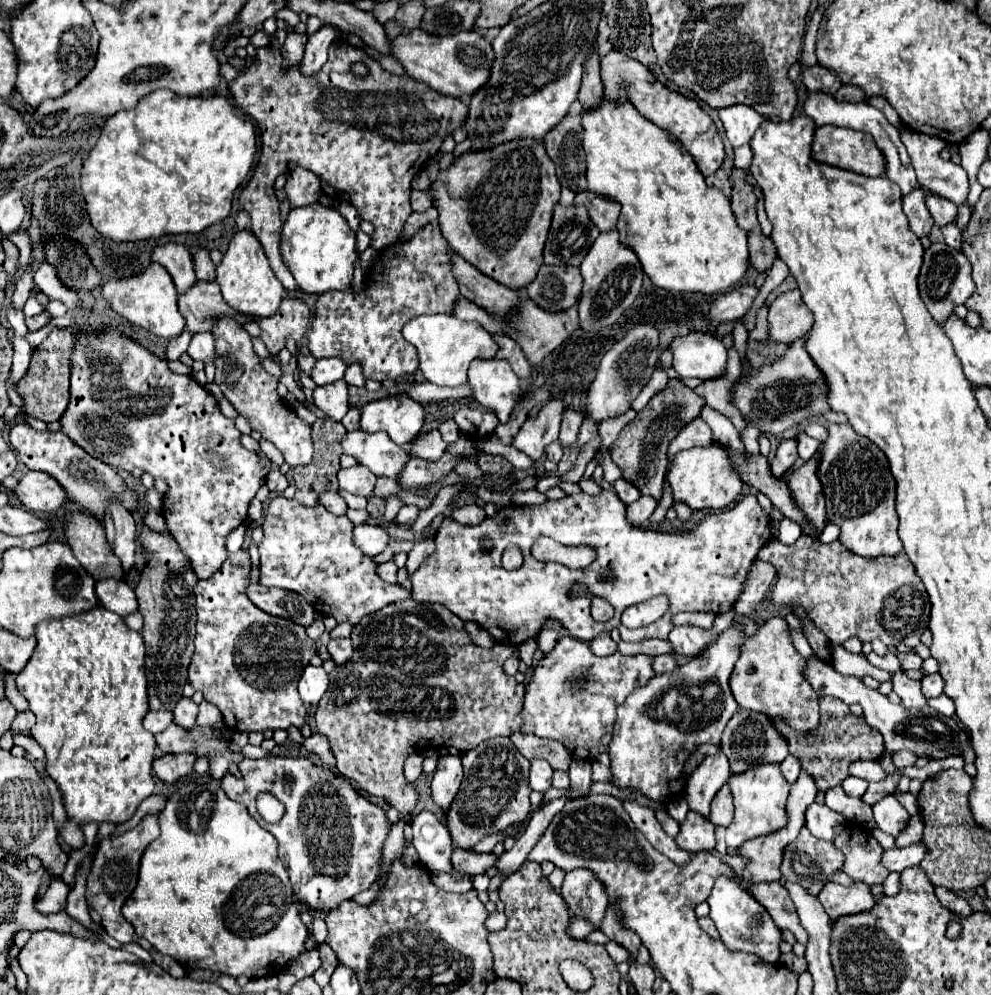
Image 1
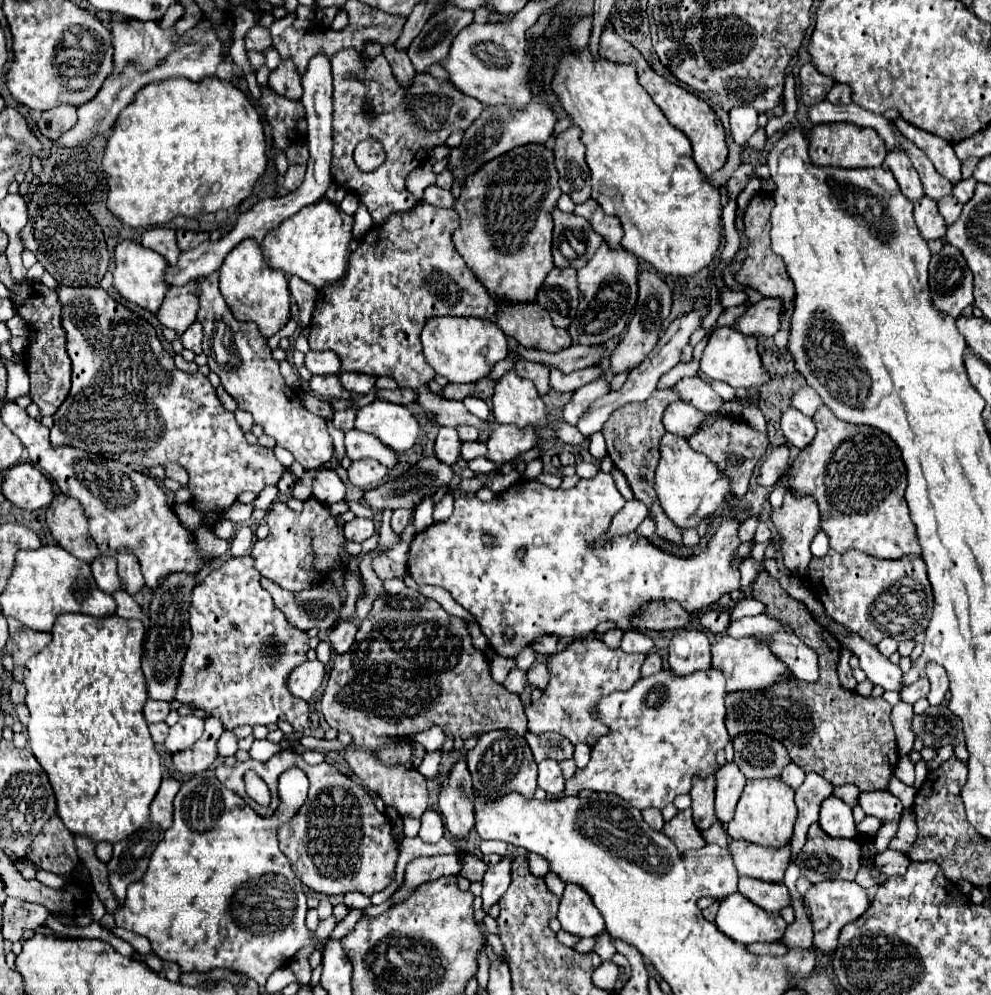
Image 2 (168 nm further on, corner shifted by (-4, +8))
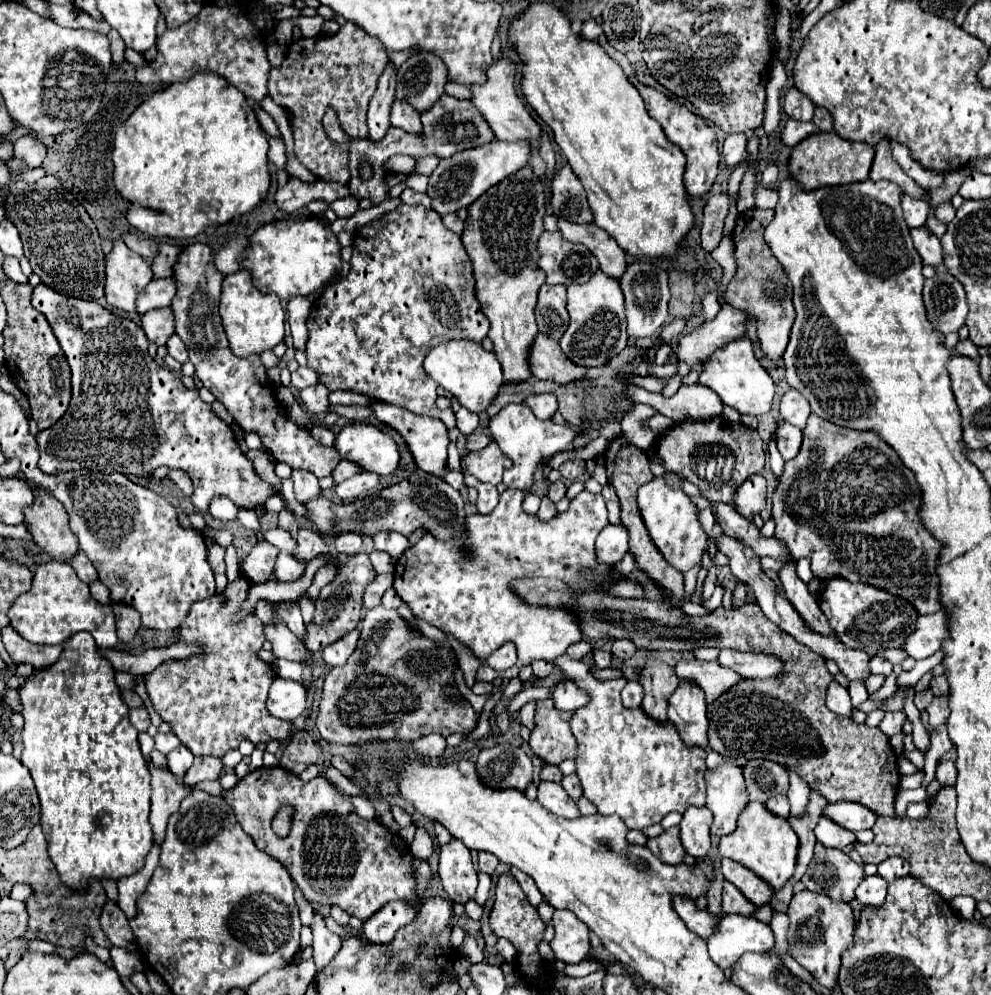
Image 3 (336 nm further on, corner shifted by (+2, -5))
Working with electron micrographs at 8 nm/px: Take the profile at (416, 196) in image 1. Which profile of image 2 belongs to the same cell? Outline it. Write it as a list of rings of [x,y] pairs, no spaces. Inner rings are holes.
[[[430,185],[426,191],[424,191],[424,197],[422,197],[422,201],[426,201],[426,203],[432,203],[432,205],[436,205],[436,207],[446,207],[446,209],[454,209],[454,197],[452,197],[452,193],[450,191],[444,191],[444,189],[440,189],[440,187],[436,187],[436,185]]]

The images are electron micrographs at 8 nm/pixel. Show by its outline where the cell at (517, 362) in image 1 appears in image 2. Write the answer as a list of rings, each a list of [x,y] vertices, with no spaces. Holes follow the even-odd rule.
[[[510,353],[510,357],[516,359],[516,373],[524,379],[530,379],[540,395],[546,395],[552,387],[550,387],[550,379],[548,379],[548,369],[542,363],[532,363],[526,359],[518,359],[514,353]]]

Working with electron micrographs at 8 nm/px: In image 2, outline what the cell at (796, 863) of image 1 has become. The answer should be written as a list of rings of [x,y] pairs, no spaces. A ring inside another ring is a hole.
[[[814,823],[796,865],[810,883],[828,879],[854,881],[860,869],[860,845],[856,839],[826,837],[820,825]]]

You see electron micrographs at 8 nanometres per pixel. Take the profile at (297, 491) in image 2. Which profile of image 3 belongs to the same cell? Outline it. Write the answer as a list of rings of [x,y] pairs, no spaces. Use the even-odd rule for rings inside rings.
[[[282,510],[282,512],[280,512],[278,526],[282,526],[282,528],[290,530],[290,532],[292,532],[292,536],[296,538],[296,526],[298,526],[298,522],[296,522],[296,518],[294,518],[294,514],[292,514],[290,510]]]

